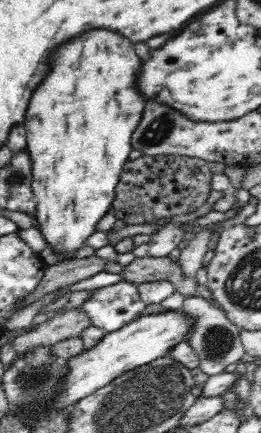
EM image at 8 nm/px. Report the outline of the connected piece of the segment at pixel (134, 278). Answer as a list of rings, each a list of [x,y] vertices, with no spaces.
[[[136,257],[128,265],[123,266],[119,272],[122,281],[132,284],[142,284],[144,282],[156,282],[168,280],[172,282],[176,291],[185,296],[204,295],[212,305],[210,293],[205,286],[199,286],[195,278],[183,278],[178,260],[164,258],[138,258]]]

